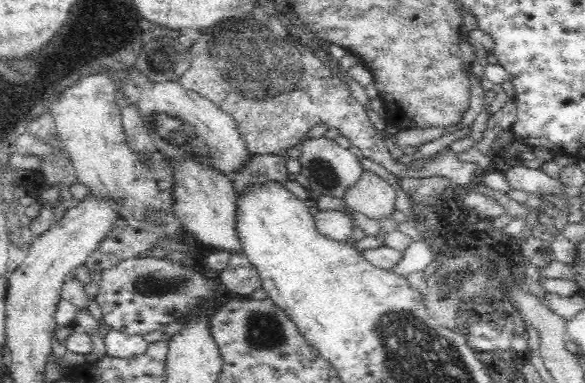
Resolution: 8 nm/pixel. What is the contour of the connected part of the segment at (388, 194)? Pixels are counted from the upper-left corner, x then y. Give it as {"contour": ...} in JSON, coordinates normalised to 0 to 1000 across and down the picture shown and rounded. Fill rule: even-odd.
{"contour":[[[622,444],[621,452],[615,454],[614,473],[593,496],[586,520],[591,527],[591,540],[598,548],[622,556],[622,561],[632,567],[632,572],[655,577],[655,569],[662,569],[675,546],[677,499],[674,488],[667,486],[643,452]]]}

